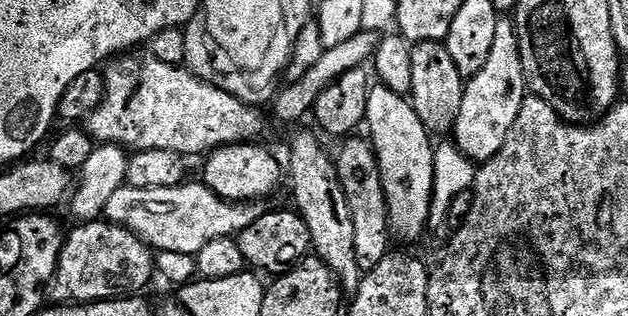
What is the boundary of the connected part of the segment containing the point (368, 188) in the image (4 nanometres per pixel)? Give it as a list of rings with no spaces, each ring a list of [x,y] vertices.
[[[352,136],[342,142],[343,147],[337,153],[339,182],[345,191],[349,203],[349,215],[353,215],[353,236],[357,243],[357,263],[366,271],[377,267],[381,259],[392,252],[393,234],[390,227],[390,211],[383,193],[382,175],[379,170],[378,155],[371,141],[366,136]]]

